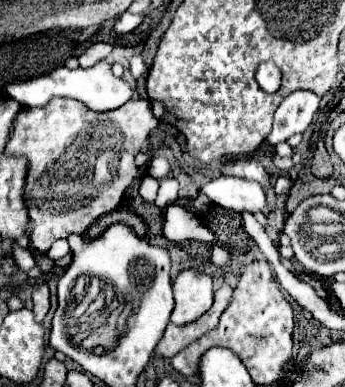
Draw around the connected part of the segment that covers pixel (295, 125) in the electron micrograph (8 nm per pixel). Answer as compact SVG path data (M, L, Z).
M297 90L289 94L275 112L273 130L267 142L271 146L277 146L279 142L285 142L289 136L305 132L317 108L319 108L319 96L313 94L311 90Z

